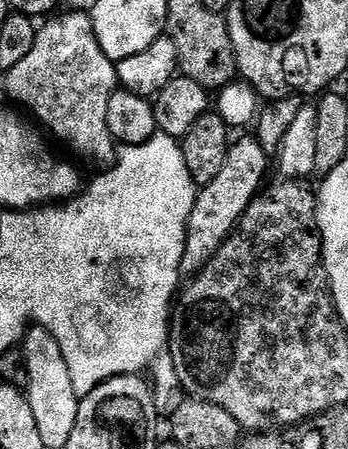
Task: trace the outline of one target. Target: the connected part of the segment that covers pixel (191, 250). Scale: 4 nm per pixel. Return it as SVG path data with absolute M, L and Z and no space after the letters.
M257 137L242 138L233 143L224 160L224 168L213 178L212 184L201 187L197 191L190 217L190 227L186 230L186 243L182 257L182 273L193 276L208 264L220 252L223 244L238 226L244 212L254 203L263 189L266 178L266 162L268 156L258 143Z

